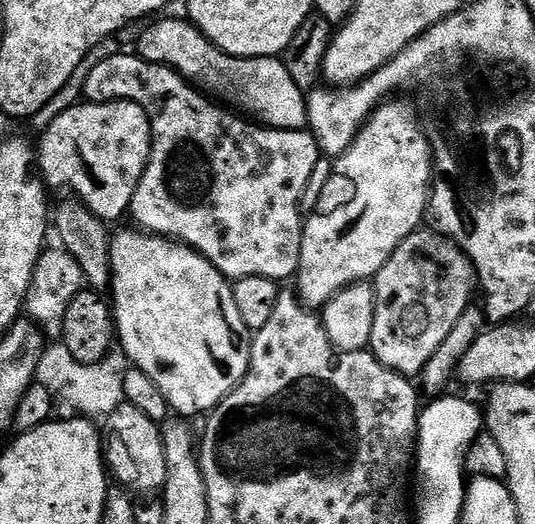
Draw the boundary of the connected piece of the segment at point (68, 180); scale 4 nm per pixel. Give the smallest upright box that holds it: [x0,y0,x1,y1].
[35,100,153,218]

